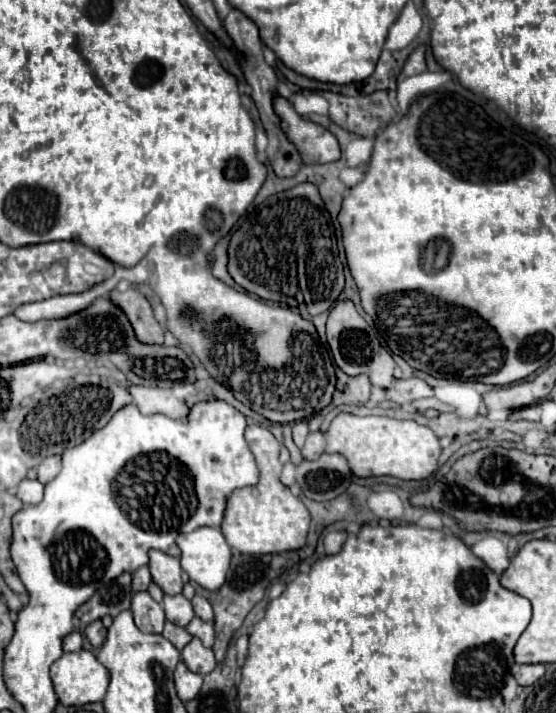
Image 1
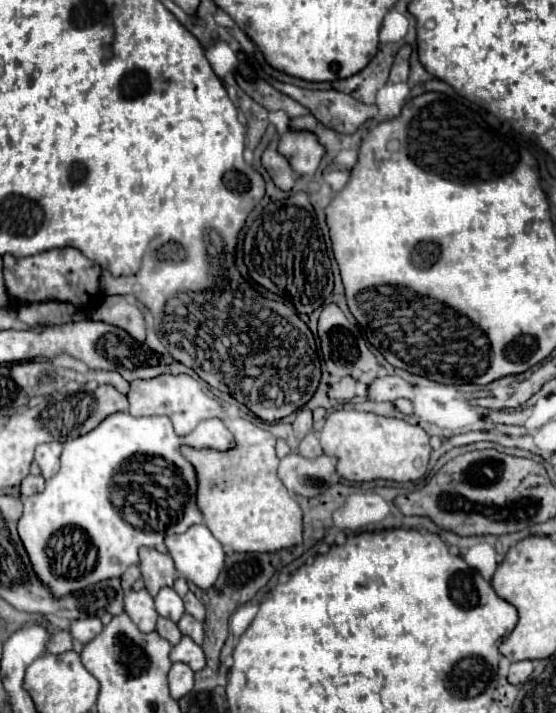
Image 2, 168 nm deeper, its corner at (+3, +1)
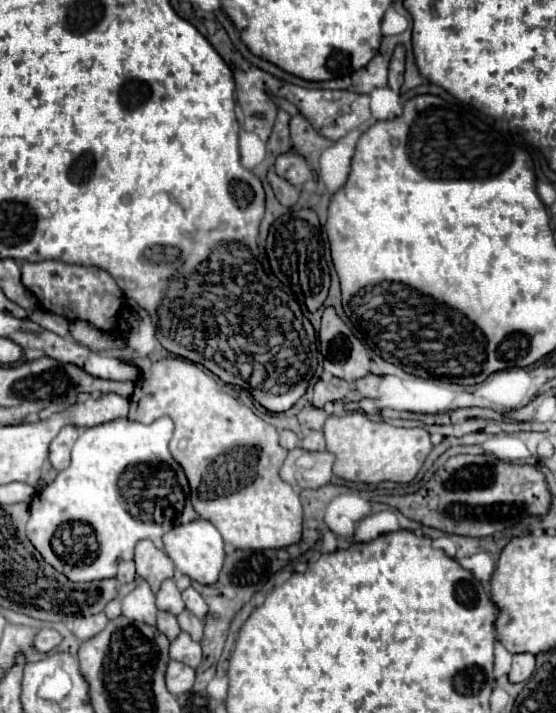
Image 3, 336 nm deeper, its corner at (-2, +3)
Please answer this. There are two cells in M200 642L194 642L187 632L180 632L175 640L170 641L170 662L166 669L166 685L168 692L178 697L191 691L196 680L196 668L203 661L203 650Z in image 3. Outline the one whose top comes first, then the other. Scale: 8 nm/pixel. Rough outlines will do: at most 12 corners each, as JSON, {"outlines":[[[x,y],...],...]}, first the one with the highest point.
{"outlines":[[[187,632],[170,641],[170,660],[196,669],[203,661],[200,642]],[[170,660],[168,692],[178,697],[191,691],[196,669]]]}

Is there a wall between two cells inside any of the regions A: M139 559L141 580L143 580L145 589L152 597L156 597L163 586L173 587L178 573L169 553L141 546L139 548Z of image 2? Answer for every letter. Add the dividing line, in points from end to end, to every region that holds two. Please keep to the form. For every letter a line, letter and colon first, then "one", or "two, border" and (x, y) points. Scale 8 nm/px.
A: one

